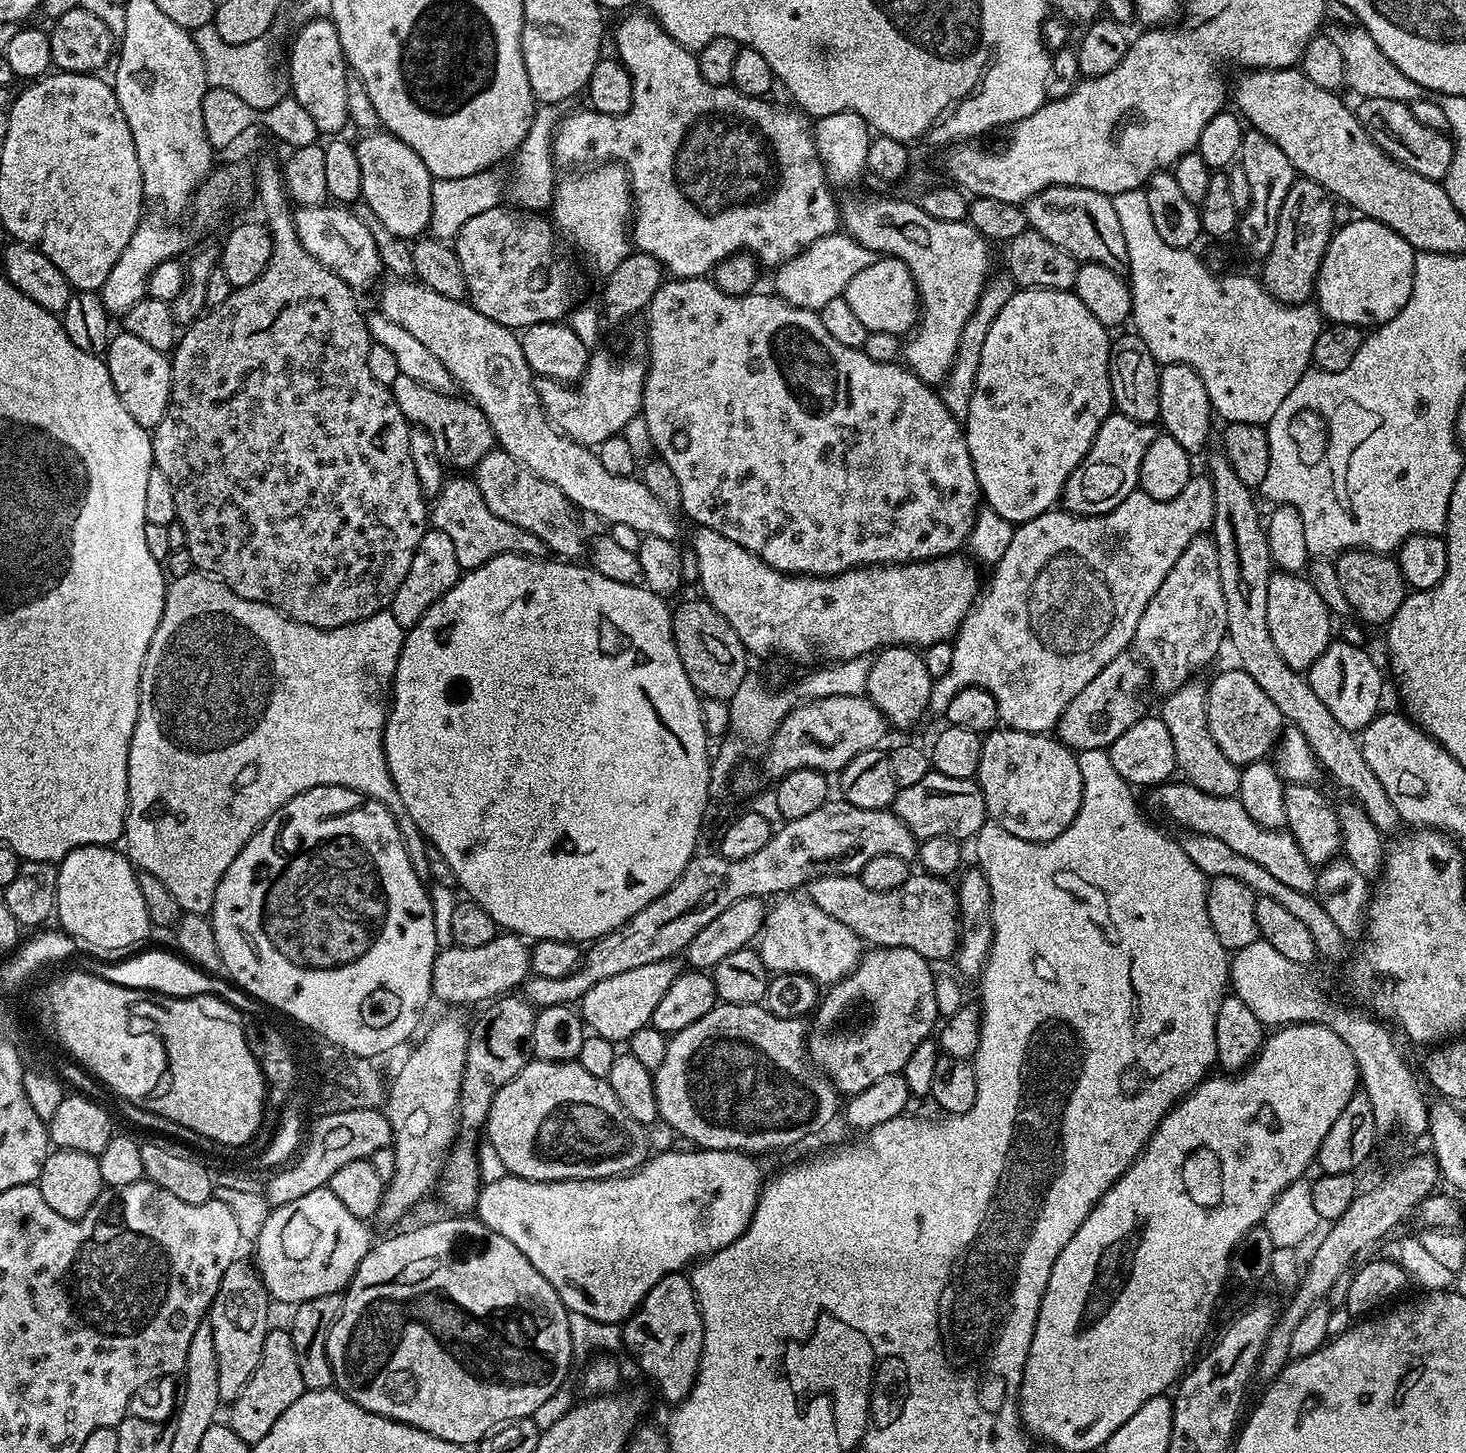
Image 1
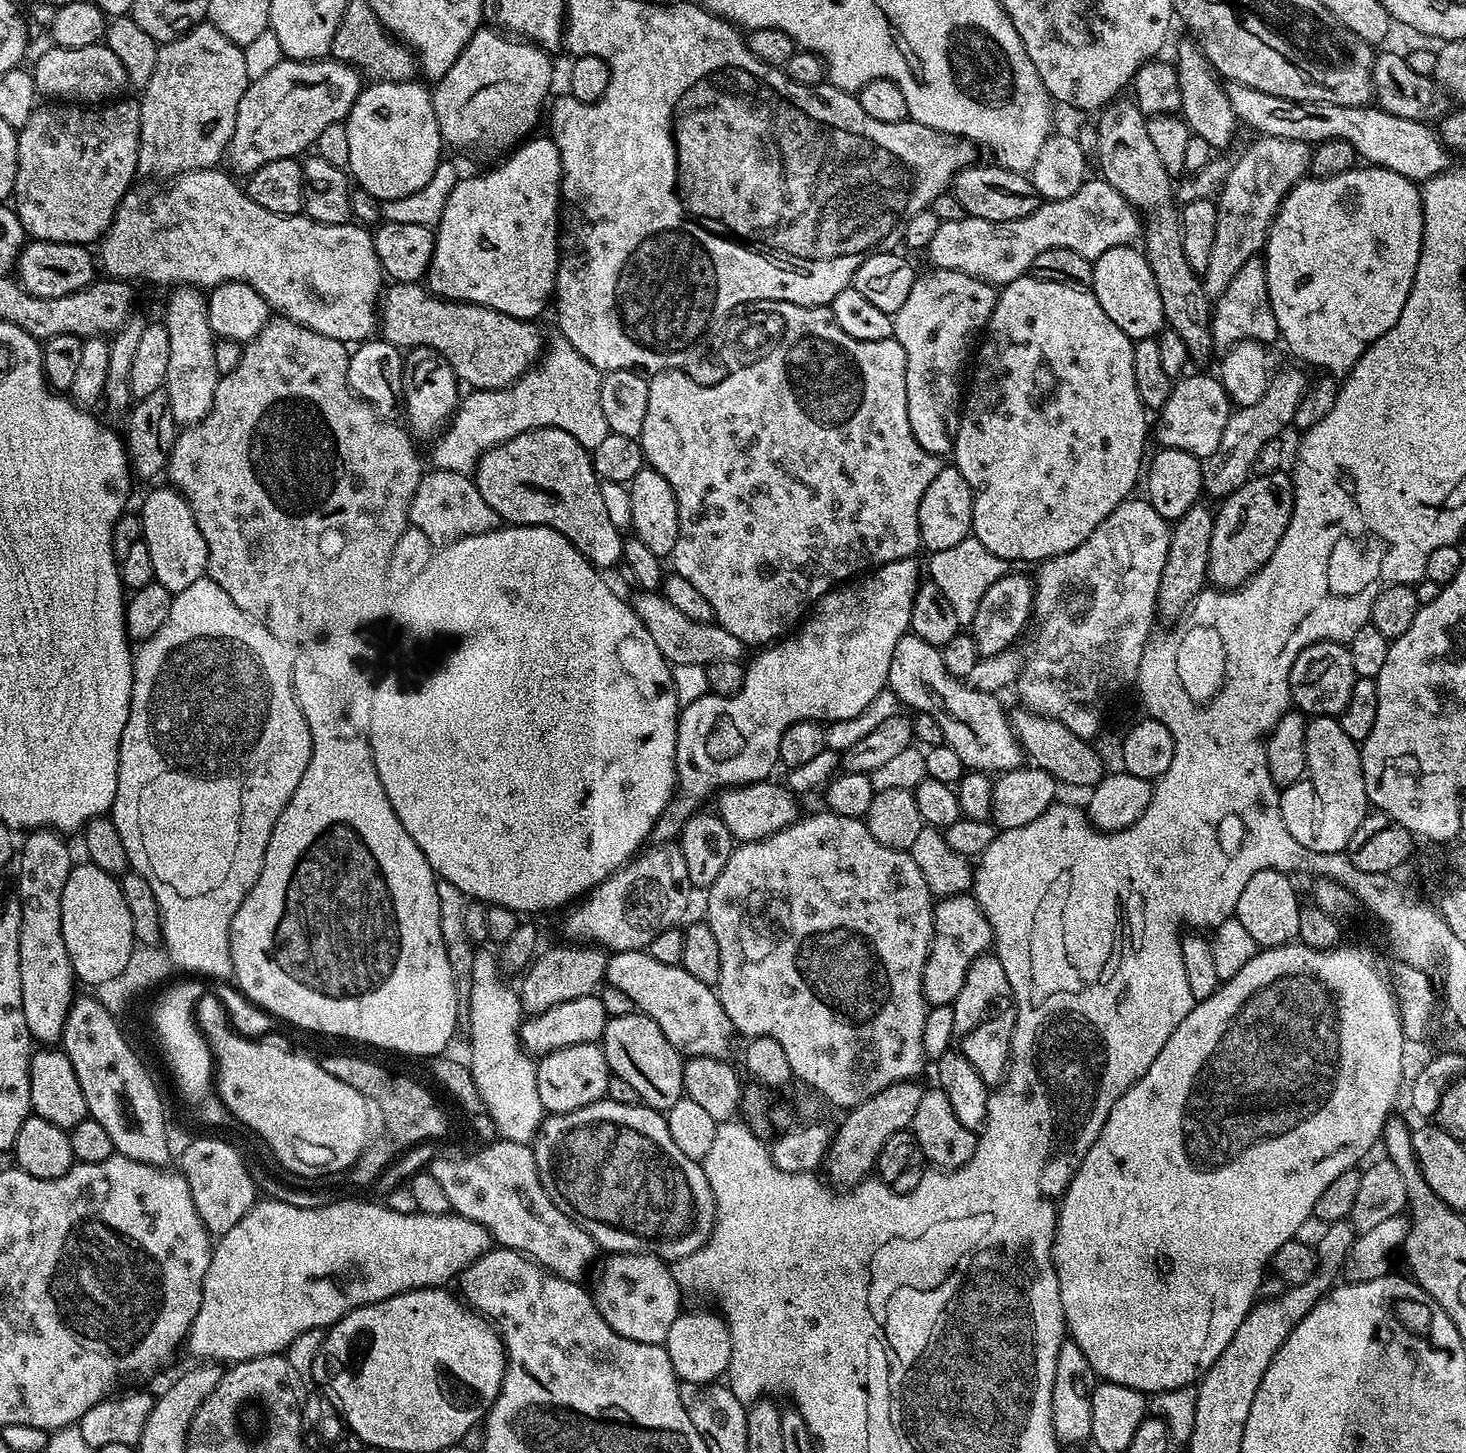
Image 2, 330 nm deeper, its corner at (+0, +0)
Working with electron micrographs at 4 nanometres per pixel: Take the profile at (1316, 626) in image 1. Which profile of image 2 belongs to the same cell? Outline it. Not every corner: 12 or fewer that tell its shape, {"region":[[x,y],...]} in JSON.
{"region":[[1319,640],[1294,658],[1292,704],[1339,717],[1357,679],[1347,643]]}

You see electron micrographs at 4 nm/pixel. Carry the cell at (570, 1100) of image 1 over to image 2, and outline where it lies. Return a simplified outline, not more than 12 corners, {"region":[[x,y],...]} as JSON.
{"region":[[602,1099],[545,1115],[546,1194],[605,1253],[712,1236],[704,1165],[665,1117]]}

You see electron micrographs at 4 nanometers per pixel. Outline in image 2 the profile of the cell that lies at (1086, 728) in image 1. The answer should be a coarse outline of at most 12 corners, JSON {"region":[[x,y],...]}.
{"region":[[1213,509],[1171,525],[1156,610],[1168,622],[1205,591]]}

